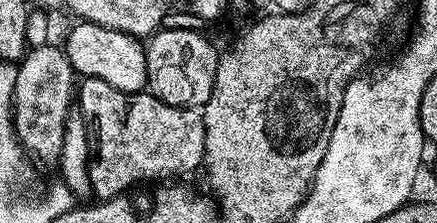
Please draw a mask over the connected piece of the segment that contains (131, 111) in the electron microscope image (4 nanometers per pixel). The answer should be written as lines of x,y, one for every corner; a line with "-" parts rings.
84,78
77,87
77,109
89,128
91,139
91,160
89,179
92,192
101,199
108,199
126,192
131,183
142,179
163,179
166,175
179,175
197,167
201,149
205,145
203,116
194,107
174,107
150,93
131,93
113,89
100,79

